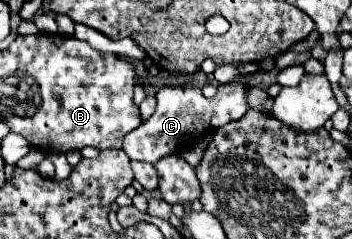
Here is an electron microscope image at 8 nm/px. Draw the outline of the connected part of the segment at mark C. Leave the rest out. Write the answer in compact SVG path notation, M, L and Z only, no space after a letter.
M220 84L218 94L212 100L208 100L202 96L200 88L164 86L156 94L158 100L156 112L146 122L142 122L138 128L124 136L122 150L128 154L130 160L142 160L150 164L156 164L162 156L180 154L184 148L190 148L202 134L242 118L248 110L246 90L248 86L244 84Z

